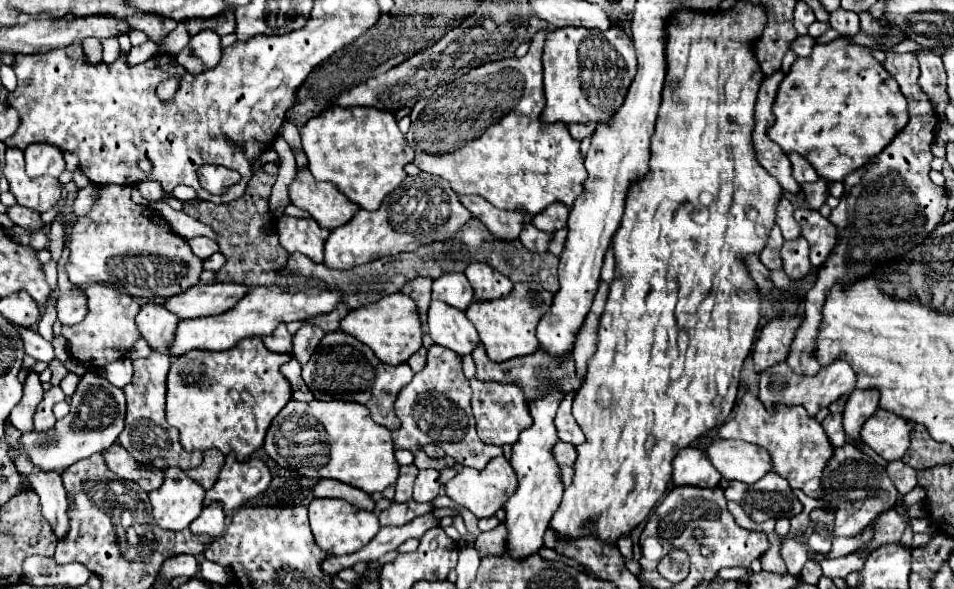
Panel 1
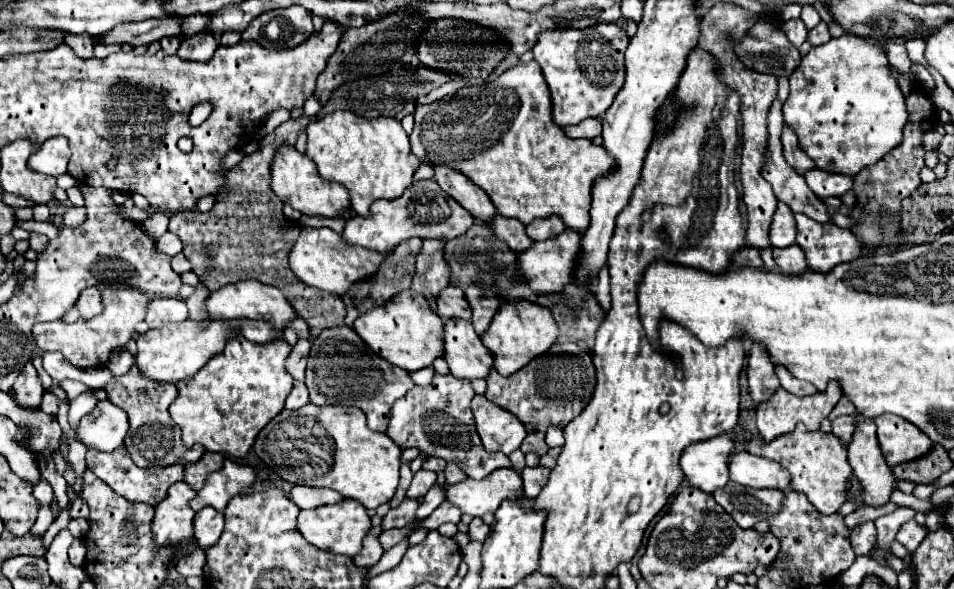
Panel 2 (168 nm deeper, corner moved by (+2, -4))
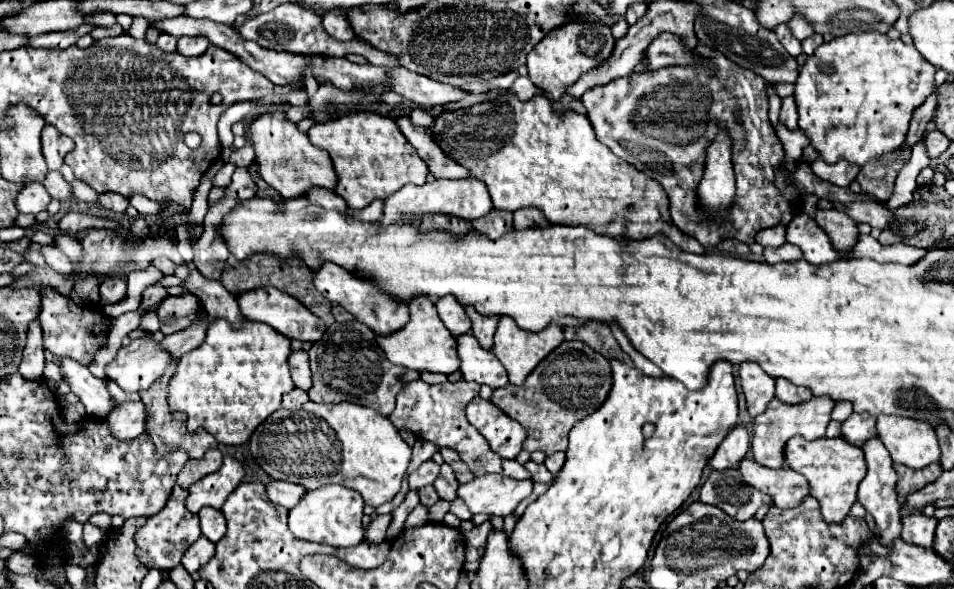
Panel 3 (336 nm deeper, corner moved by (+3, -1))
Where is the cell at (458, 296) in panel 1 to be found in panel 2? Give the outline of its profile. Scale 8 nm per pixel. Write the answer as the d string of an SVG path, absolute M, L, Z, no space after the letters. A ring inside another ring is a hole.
M449 285L439 293L437 315L441 319L451 319L451 317L471 319L471 307L469 307L469 303L467 303L467 299L459 287Z

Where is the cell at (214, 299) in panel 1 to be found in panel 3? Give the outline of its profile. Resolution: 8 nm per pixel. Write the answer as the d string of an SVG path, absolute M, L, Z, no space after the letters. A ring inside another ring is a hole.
M260 288L260 290L254 290L254 292L246 292L238 298L238 304L240 304L240 312L242 312L244 318L264 322L290 340L318 342L322 338L324 330L326 330L326 324L318 316L314 316L304 304L300 304L296 298L292 298L290 294L280 292L276 288Z

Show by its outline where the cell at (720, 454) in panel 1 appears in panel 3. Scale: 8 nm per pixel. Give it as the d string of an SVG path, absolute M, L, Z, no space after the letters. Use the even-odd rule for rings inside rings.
M742 460L740 472L750 486L768 494L776 508L796 508L810 494L808 480L790 468L772 472L772 468L762 468L754 460Z

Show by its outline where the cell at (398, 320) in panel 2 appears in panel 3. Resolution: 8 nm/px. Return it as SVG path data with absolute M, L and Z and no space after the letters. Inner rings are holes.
M424 295L416 297L416 300L409 302L410 322L400 330L394 332L392 336L376 336L380 348L386 352L388 360L392 364L400 364L412 370L426 370L426 372L440 372L440 374L450 374L460 368L460 358L458 358L458 342L456 338L440 324L436 306L433 300Z

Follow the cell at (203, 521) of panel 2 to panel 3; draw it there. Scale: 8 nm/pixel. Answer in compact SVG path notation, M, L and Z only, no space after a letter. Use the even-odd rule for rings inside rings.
M202 508L198 512L198 516L200 516L202 534L210 542L218 542L226 534L226 518L224 518L224 514L220 510L216 510L216 508Z

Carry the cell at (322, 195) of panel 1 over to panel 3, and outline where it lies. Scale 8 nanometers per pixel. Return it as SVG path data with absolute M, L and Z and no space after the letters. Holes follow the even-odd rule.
M282 110L268 112L268 114L262 114L256 120L252 120L248 124L248 134L250 134L250 142L256 152L254 162L258 166L260 178L264 182L268 182L272 188L276 188L280 196L296 198L296 196L302 196L304 192L308 192L308 188L312 188L312 186L322 186L322 188L334 190L336 174L334 174L328 152L322 152L322 148L312 146L308 134L300 132L294 122L286 120Z

